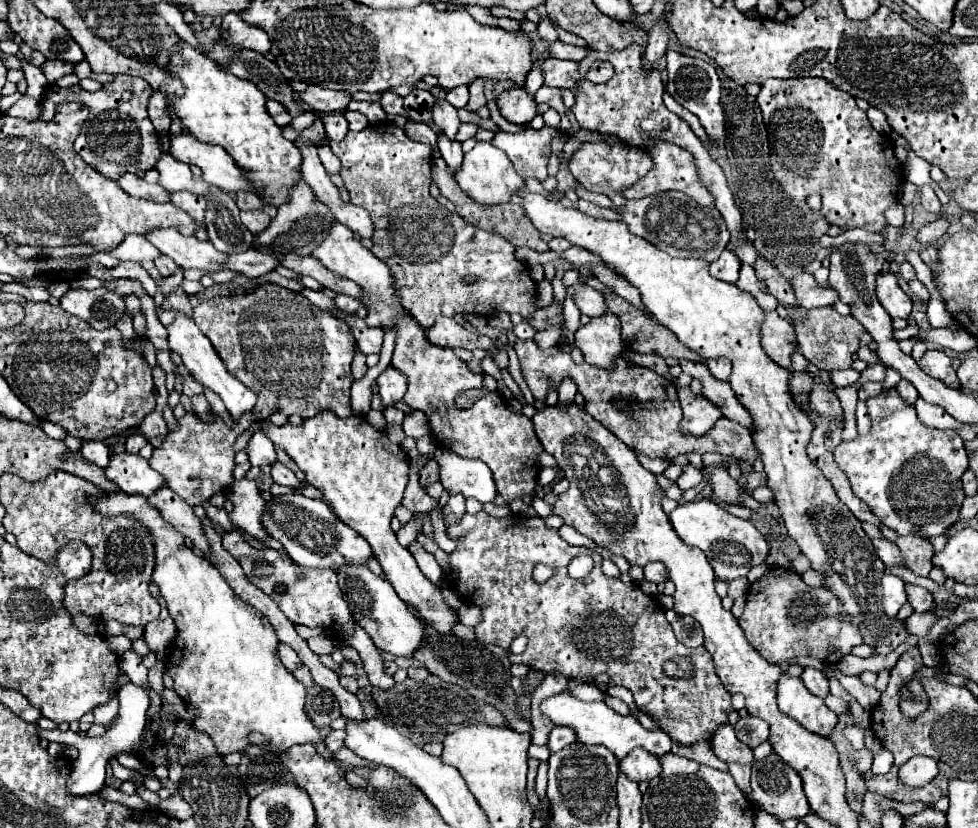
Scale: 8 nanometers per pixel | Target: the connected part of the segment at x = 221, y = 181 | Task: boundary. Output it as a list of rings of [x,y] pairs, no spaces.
[[[170,135],[170,155],[186,165],[202,169],[202,177],[210,185],[218,185],[224,191],[254,191],[254,185],[246,179],[246,173],[236,167],[232,157],[216,145],[198,141],[194,135]]]

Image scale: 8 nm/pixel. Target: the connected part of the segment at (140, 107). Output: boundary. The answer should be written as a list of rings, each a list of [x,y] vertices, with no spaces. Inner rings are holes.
[[[116,75],[114,81],[106,83],[102,89],[96,93],[84,91],[80,85],[72,85],[66,89],[60,89],[56,85],[50,85],[42,97],[42,109],[40,109],[40,119],[50,121],[54,113],[54,105],[62,101],[82,101],[90,107],[90,117],[84,121],[80,135],[74,141],[74,151],[96,171],[100,171],[104,177],[116,181],[118,177],[126,173],[134,173],[144,177],[146,171],[150,171],[156,161],[160,159],[162,151],[158,147],[158,133],[148,119],[148,101],[152,95],[152,87],[140,79],[140,77],[130,77],[130,75]],[[116,89],[142,89],[134,91],[134,95],[128,101],[118,101],[116,103]]]

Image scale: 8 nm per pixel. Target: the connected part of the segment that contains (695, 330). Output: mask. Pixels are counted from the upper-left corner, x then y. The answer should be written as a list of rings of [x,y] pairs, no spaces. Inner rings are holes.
[[[532,193],[522,197],[522,207],[540,233],[564,237],[572,245],[600,255],[608,267],[620,271],[624,279],[640,289],[646,309],[690,351],[698,351],[704,361],[714,357],[732,361],[730,385],[752,415],[752,423],[756,423],[752,439],[760,451],[768,487],[774,493],[774,503],[780,509],[788,535],[808,557],[810,567],[824,575],[822,587],[830,589],[844,603],[844,613],[856,623],[862,641],[876,647],[874,653],[886,655],[904,643],[908,637],[904,623],[896,617],[888,619],[882,611],[880,579],[884,577],[884,563],[874,553],[872,541],[860,521],[838,499],[832,483],[806,455],[814,423],[792,399],[788,387],[790,371],[776,365],[760,345],[764,311],[756,305],[754,297],[736,285],[710,277],[708,261],[670,257],[642,237],[632,235],[622,221],[598,221],[578,209],[564,209],[560,201]]]

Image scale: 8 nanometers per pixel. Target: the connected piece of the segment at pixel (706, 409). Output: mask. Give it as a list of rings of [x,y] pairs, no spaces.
[[[678,387],[678,399],[684,411],[684,419],[680,423],[684,433],[700,437],[722,417],[718,407],[714,407],[706,397],[694,395],[690,387]]]

